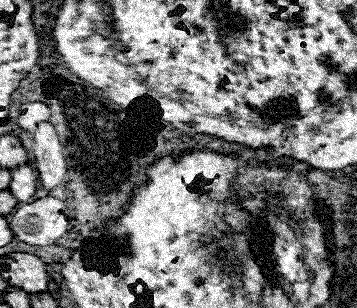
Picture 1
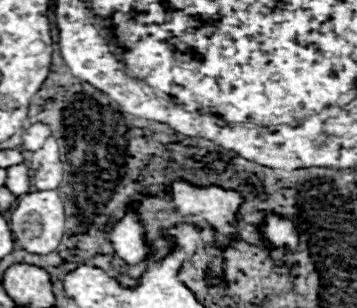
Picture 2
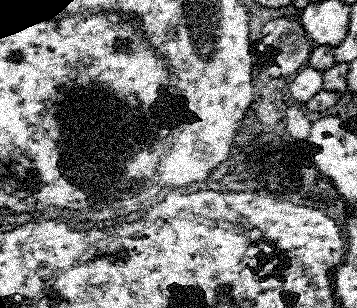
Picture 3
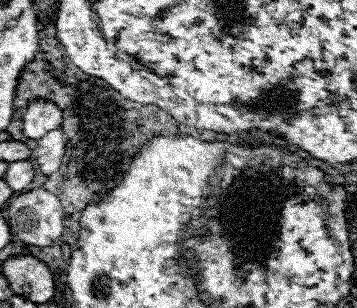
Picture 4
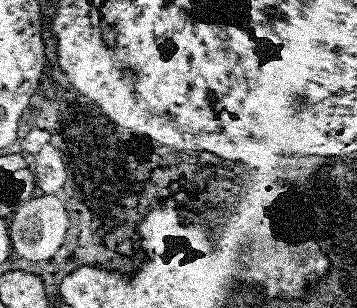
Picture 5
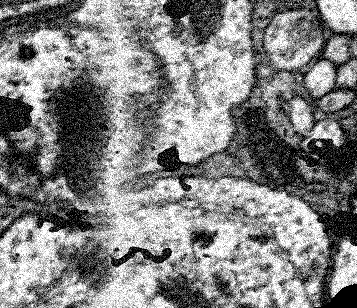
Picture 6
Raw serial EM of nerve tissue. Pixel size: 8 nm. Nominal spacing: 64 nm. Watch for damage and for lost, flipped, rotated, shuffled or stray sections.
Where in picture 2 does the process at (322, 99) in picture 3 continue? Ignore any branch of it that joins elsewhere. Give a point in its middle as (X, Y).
(0, 159)

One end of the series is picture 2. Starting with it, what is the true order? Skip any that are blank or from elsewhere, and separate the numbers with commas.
2, 5, 1, 4, 6, 3

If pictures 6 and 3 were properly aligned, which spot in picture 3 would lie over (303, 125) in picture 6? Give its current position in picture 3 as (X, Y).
(300, 124)

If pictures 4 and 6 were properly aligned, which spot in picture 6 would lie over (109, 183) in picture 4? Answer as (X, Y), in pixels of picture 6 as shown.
(236, 101)

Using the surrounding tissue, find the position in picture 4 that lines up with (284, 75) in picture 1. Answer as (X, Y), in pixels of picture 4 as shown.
(284, 73)

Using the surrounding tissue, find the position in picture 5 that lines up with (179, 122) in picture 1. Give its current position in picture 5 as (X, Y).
(169, 137)

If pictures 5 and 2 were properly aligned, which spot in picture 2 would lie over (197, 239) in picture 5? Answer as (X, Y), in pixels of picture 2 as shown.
(199, 230)

